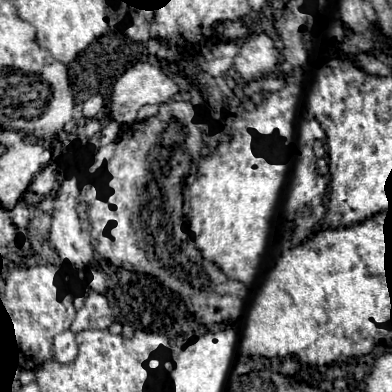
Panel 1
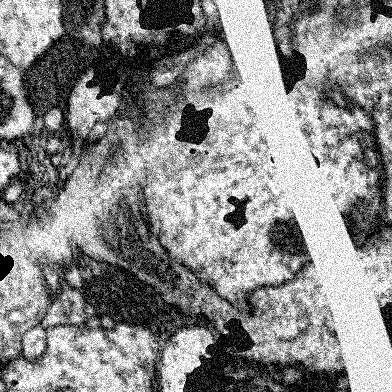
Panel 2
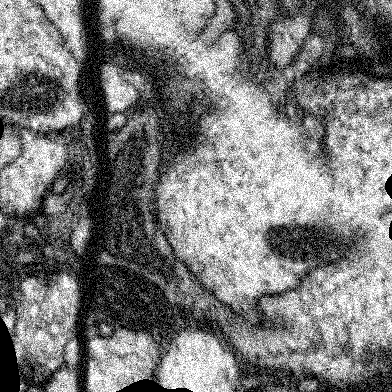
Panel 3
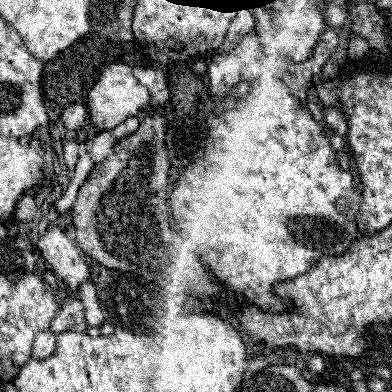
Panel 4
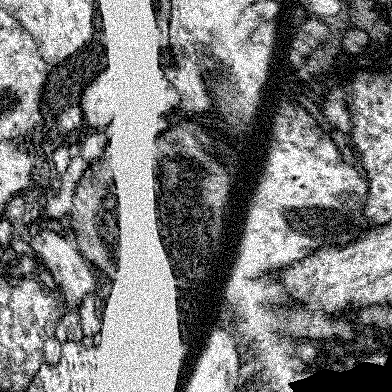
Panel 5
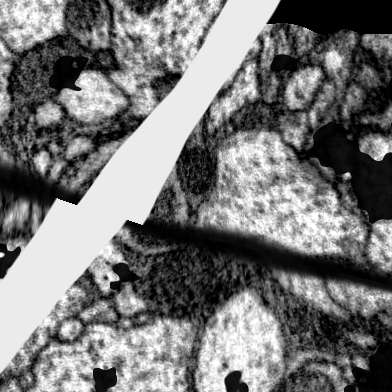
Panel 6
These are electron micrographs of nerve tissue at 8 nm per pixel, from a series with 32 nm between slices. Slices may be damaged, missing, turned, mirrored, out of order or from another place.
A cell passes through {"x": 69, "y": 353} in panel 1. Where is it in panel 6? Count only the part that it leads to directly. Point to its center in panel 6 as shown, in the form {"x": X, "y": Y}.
{"x": 71, "y": 328}

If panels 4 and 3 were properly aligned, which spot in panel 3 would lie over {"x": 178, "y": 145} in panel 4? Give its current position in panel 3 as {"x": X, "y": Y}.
{"x": 169, "y": 141}

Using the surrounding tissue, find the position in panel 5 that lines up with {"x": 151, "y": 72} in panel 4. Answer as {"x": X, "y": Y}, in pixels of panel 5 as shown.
{"x": 184, "y": 76}

